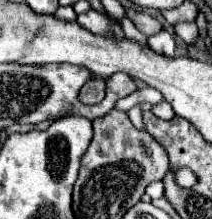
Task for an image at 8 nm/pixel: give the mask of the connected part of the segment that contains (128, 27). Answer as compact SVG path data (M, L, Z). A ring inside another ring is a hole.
M123 19L123 21L121 21L121 27L123 27L125 37L127 37L129 41L135 41L135 43L147 45L147 37L145 37L141 31L137 31L137 29L135 29L135 25L133 25L129 19Z

